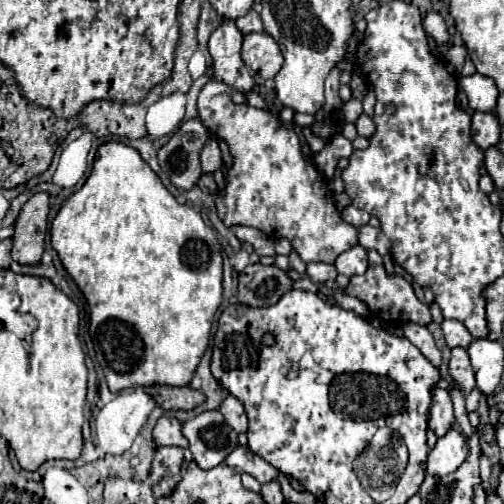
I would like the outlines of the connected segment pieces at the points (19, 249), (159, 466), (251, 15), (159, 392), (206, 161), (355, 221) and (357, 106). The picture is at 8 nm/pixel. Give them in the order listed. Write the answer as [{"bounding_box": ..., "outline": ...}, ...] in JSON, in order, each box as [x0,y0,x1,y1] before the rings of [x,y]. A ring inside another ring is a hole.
[{"bounding_box":[11,192,49,264],"outline":[[[37,192],[31,196],[15,222],[11,256],[19,264],[39,264],[45,250],[45,232],[49,216],[49,194]]]},{"bounding_box":[151,448,185,496],"outline":[[[157,448],[151,468],[151,488],[153,496],[171,496],[173,488],[179,484],[179,472],[183,468],[185,454],[183,448]]]},{"bounding_box":[237,10,263,34],"outline":[[[249,10],[245,16],[237,18],[237,28],[243,32],[243,34],[249,34],[249,32],[263,32],[263,24],[261,24],[261,16],[255,12],[255,10]]]},{"bounding_box":[145,384,205,410],"outline":[[[153,384],[153,386],[147,386],[145,392],[153,396],[153,400],[165,410],[193,410],[205,402],[205,394],[189,386],[175,388],[175,386]]]},{"bounding_box":[201,138,221,172],"outline":[[[211,138],[201,152],[201,168],[203,172],[215,172],[219,166],[221,166],[221,150],[217,140]]]},{"bounding_box":[341,206,371,228],"outline":[[[347,206],[347,208],[343,208],[343,210],[341,210],[341,216],[343,216],[345,222],[349,222],[349,224],[353,224],[353,226],[357,226],[357,228],[369,224],[369,218],[371,218],[369,212],[359,210],[359,208],[355,208],[355,206]]]},{"bounding_box":[343,98,363,122],"outline":[[[351,98],[343,104],[343,116],[345,116],[345,122],[355,122],[359,118],[359,114],[363,112],[363,106],[359,100]]]}]

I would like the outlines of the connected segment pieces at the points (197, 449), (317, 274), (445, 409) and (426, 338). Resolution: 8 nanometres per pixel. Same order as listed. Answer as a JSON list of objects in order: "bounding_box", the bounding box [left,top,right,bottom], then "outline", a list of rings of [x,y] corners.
[{"bounding_box":[183,410,237,470],"outline":[[[219,410],[201,412],[195,418],[187,420],[183,424],[183,436],[189,440],[189,450],[193,454],[193,460],[203,470],[211,470],[219,466],[237,448],[237,434],[233,432],[233,428],[229,428],[229,424],[225,424],[225,418],[221,416]]]},{"bounding_box":[307,262,337,282],"outline":[[[309,262],[307,264],[307,276],[313,282],[327,282],[337,278],[337,270],[333,264],[321,264],[321,262]]]},{"bounding_box":[429,388,455,436],"outline":[[[433,388],[433,400],[431,400],[431,408],[429,408],[429,428],[437,434],[443,436],[451,424],[453,424],[455,416],[453,416],[453,404],[451,404],[451,396],[447,390],[443,388]]]},{"bounding_box":[403,322,441,368],"outline":[[[407,322],[407,324],[403,324],[403,334],[405,334],[405,338],[407,338],[409,342],[413,342],[413,344],[421,350],[421,354],[423,354],[435,368],[439,368],[439,364],[441,364],[441,352],[437,350],[435,340],[433,340],[431,332],[427,330],[427,326]]]}]

